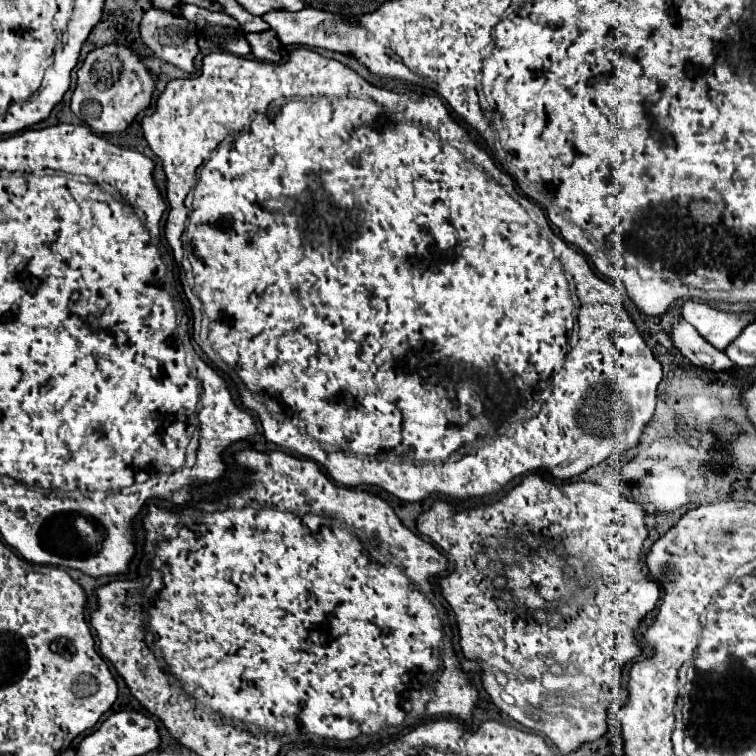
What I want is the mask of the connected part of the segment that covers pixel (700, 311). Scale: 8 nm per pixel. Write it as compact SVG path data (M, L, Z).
M684 301L682 303L682 319L686 319L706 341L710 341L720 351L728 347L736 335L740 335L742 327L754 321L754 315L736 315L716 311L706 303Z

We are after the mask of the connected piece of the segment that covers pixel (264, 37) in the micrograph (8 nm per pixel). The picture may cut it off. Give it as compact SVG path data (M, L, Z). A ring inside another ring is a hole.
M268 29L268 31L260 31L260 33L246 33L244 35L246 41L250 43L250 49L252 49L252 55L260 61L268 61L268 63L278 63L282 59L280 51L282 51L282 45L280 41L276 39L274 31Z

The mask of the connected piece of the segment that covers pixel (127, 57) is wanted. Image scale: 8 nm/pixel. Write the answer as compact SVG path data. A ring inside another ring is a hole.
M118 45L94 49L84 59L82 67L86 69L82 69L78 75L78 85L72 95L72 111L90 129L98 133L124 131L140 113L140 109L146 109L150 105L154 81L138 55L134 55L130 49Z

